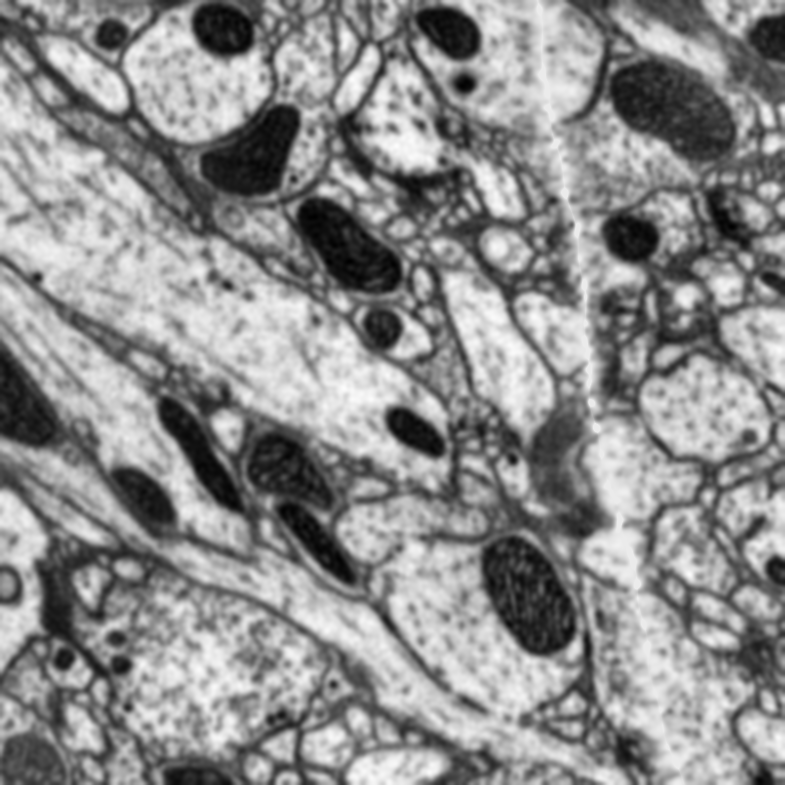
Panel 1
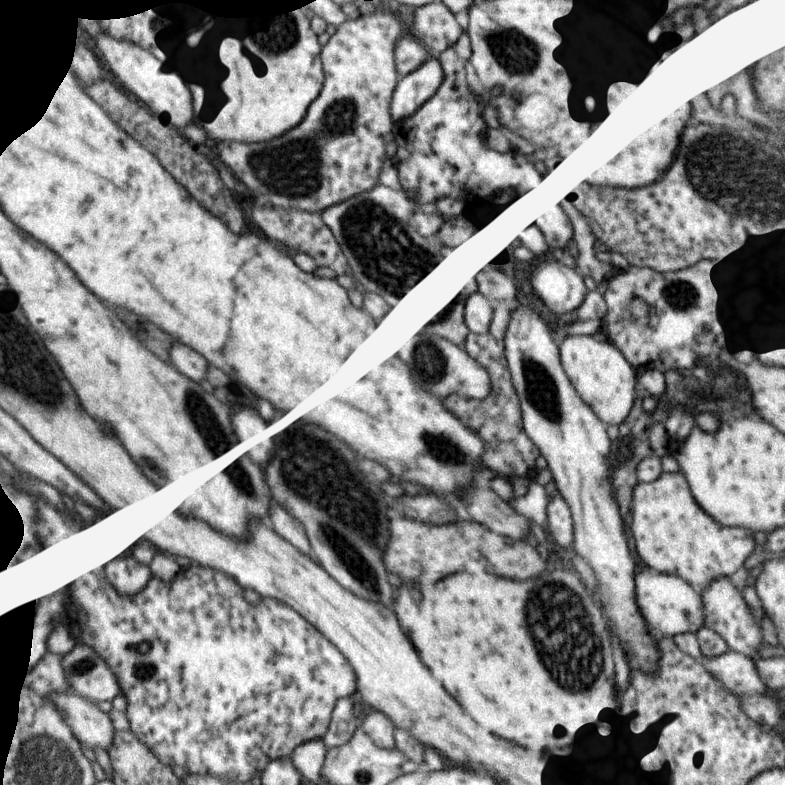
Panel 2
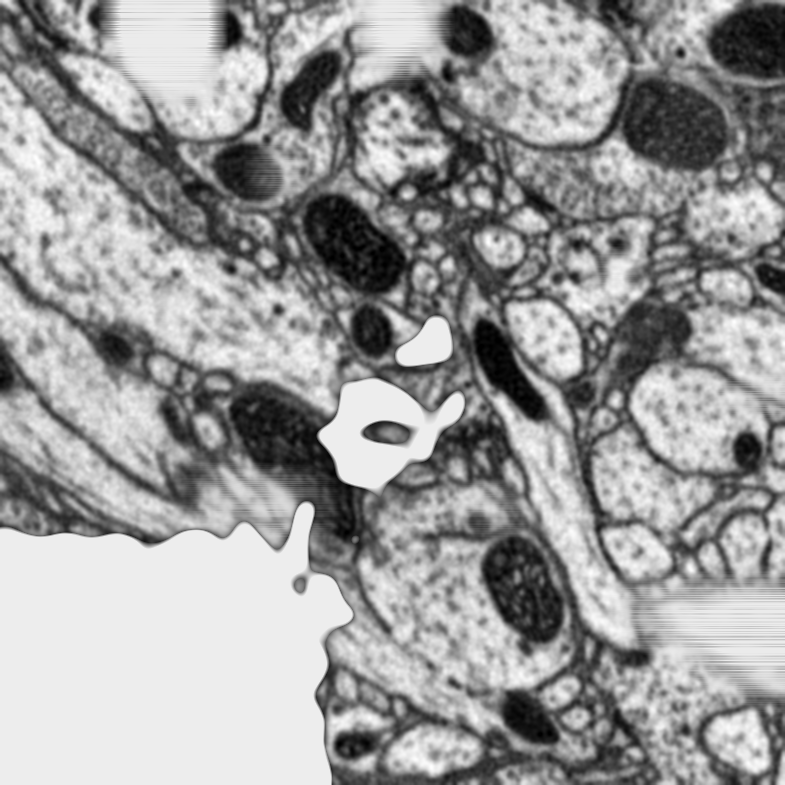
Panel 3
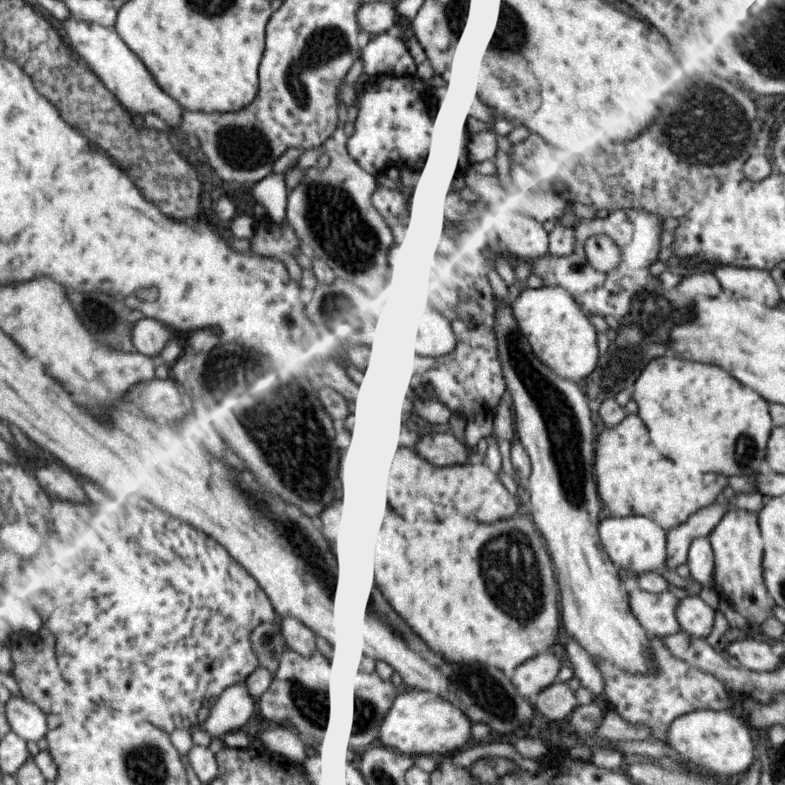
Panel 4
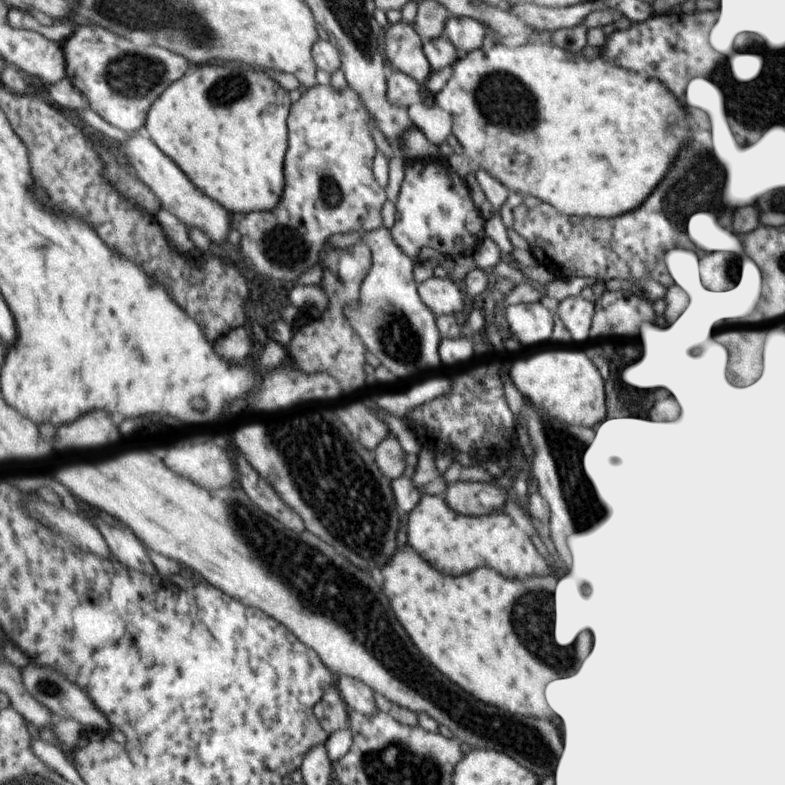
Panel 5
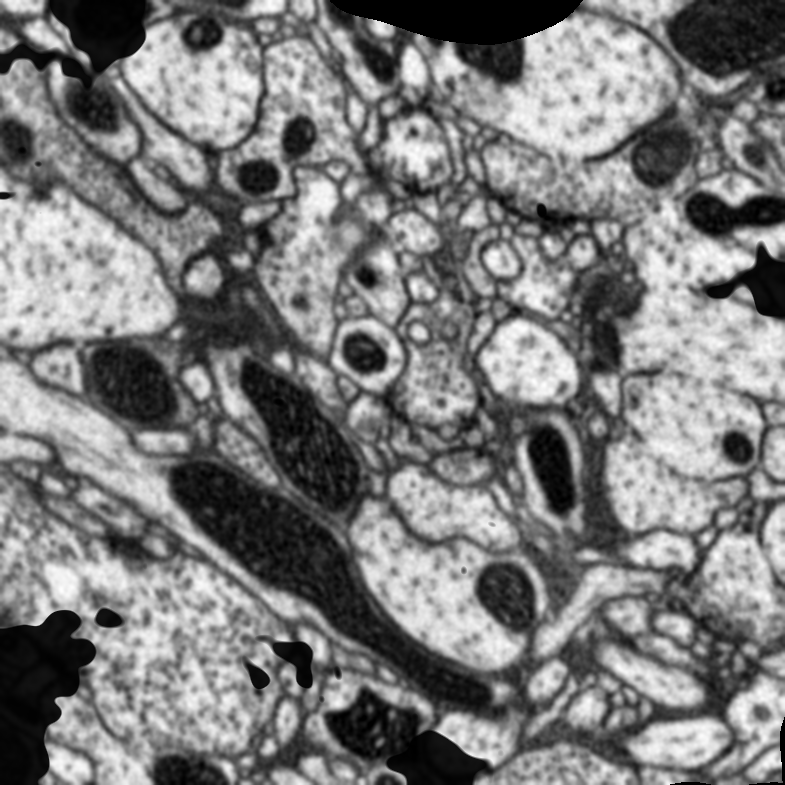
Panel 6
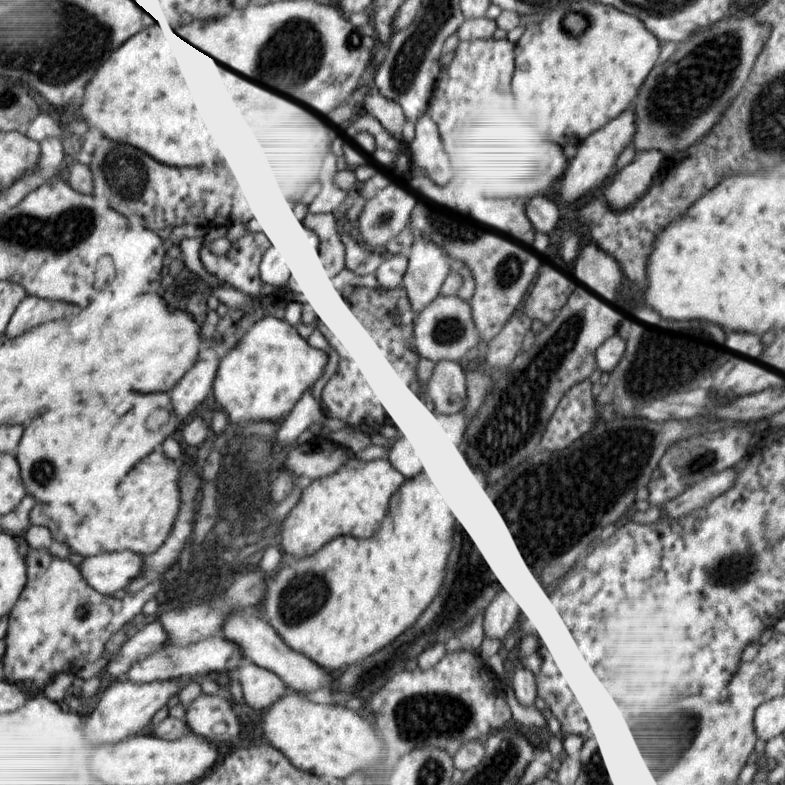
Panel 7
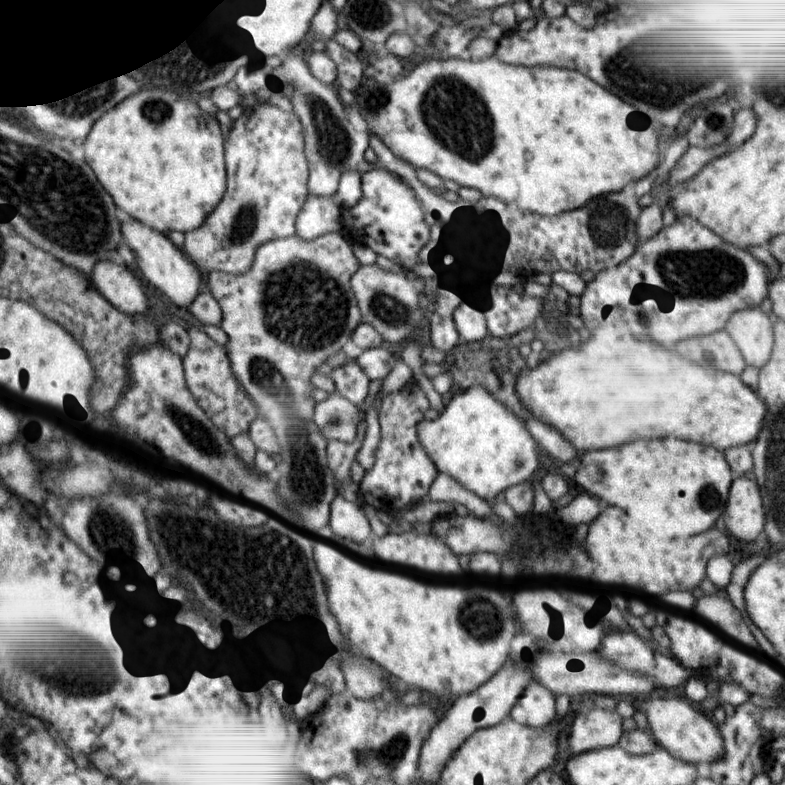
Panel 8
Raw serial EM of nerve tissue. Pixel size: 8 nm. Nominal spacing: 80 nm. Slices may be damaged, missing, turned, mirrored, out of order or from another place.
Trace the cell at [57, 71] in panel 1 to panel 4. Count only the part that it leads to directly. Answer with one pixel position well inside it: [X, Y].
[123, 74]

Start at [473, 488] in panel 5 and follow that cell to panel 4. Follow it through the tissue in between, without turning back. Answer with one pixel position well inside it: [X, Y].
[440, 448]

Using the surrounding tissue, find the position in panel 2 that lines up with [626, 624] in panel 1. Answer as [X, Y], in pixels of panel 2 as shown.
[656, 669]

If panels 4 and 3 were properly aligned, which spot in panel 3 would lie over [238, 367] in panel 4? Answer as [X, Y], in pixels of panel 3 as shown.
[269, 397]

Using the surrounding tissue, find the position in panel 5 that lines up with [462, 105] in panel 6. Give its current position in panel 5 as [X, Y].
[490, 167]

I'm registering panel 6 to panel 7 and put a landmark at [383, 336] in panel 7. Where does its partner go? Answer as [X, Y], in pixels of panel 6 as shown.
[428, 356]

